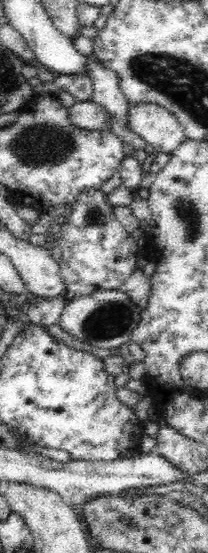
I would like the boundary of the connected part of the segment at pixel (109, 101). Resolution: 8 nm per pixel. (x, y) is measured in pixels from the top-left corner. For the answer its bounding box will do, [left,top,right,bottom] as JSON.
[85,54,147,152]

